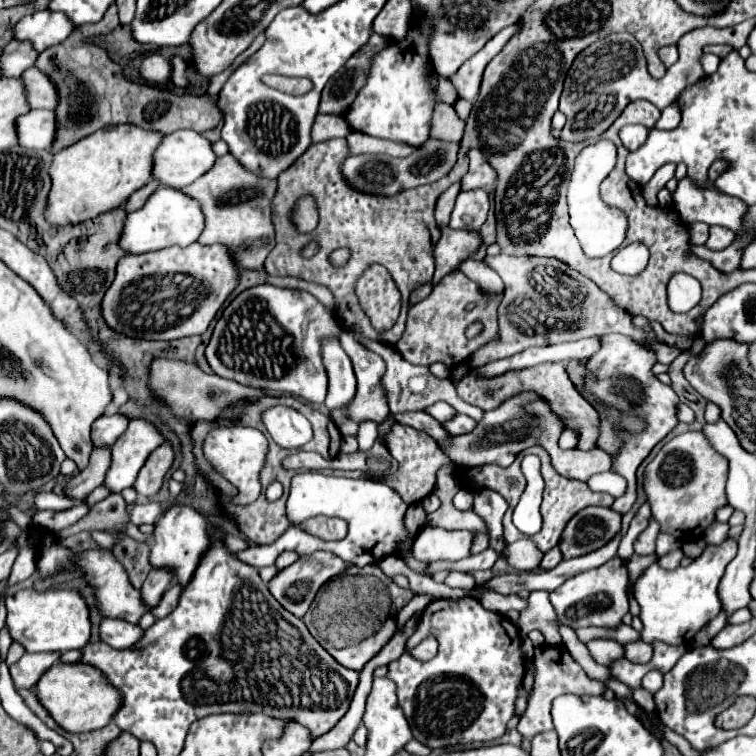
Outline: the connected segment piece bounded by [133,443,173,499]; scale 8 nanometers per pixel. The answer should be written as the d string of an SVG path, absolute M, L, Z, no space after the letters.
M169 443L159 445L151 457L147 457L147 461L143 463L143 469L139 471L139 477L135 479L133 489L145 499L145 497L153 497L163 483L163 477L167 473L167 469L173 463L173 449Z

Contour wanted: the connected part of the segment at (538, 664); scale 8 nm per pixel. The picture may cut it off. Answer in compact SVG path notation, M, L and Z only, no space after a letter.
M539 645L535 647L535 679L533 679L533 691L529 697L529 707L523 713L523 717L519 719L517 731L527 737L533 739L537 733L543 731L551 731L553 729L553 721L551 721L551 701L563 693L577 693L577 695L603 695L605 693L605 685L603 681L591 679L583 667L571 657L571 653L567 651L565 645Z

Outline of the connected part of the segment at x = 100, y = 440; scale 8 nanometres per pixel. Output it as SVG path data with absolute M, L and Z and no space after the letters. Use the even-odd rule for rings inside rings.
M115 413L115 415L103 415L93 423L93 431L91 431L91 439L93 439L93 447L97 449L101 447L111 447L127 429L129 421Z

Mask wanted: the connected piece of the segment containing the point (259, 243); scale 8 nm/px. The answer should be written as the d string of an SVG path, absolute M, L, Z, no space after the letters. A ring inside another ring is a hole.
M231 155L217 157L215 165L199 177L199 181L179 189L189 197L195 197L205 215L205 229L197 243L213 245L221 243L231 251L239 271L265 271L261 263L275 247L275 231L271 223L271 199L277 191L277 181L261 179L241 167Z

